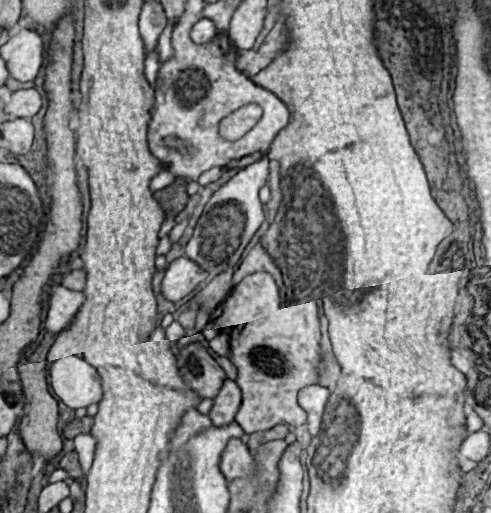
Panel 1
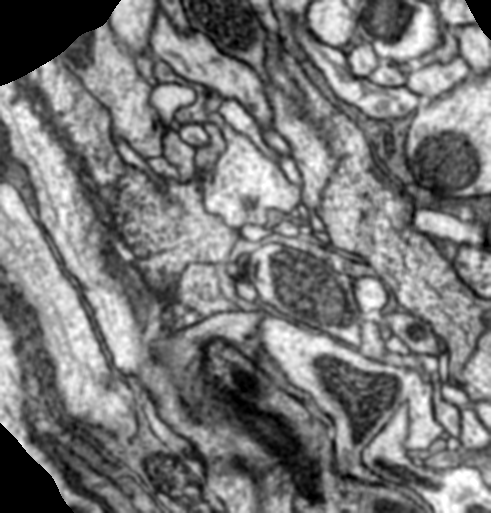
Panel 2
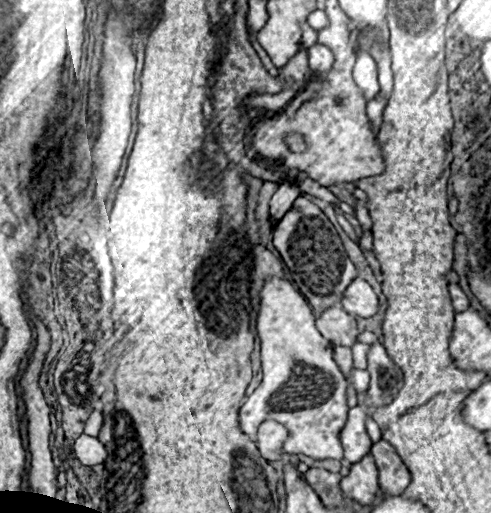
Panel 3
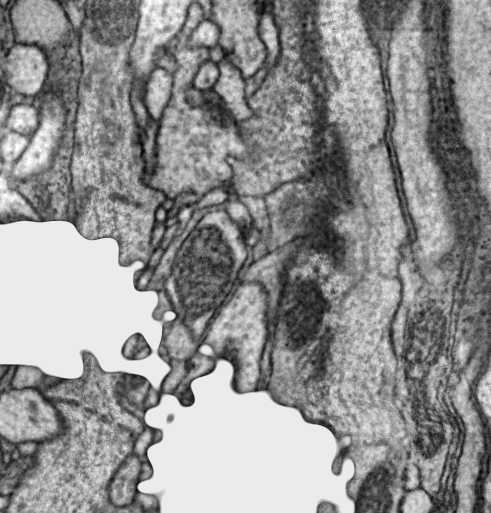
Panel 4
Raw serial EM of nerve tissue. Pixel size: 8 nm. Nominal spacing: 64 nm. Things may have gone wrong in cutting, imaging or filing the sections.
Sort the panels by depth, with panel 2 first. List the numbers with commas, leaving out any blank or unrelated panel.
2, 4, 3, 1

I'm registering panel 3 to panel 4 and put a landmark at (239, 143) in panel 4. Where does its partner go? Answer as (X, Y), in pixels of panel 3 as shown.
(283, 130)

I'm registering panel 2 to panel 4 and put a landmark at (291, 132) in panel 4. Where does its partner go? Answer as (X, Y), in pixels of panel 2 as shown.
(156, 225)

